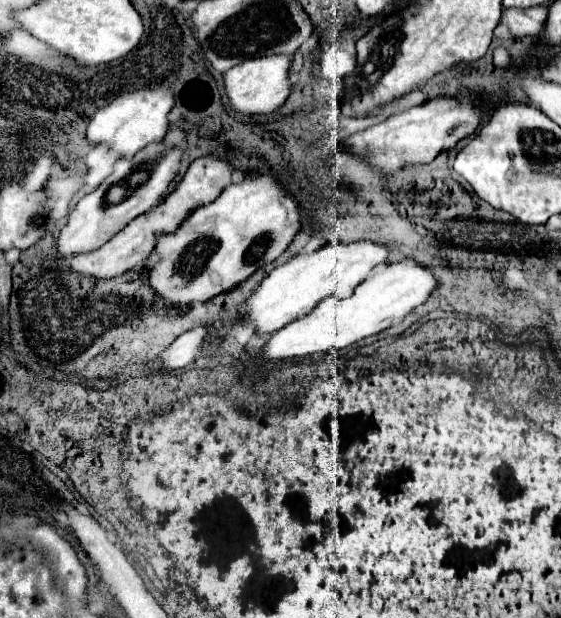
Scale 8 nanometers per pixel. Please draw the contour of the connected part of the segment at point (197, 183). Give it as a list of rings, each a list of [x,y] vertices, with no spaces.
[[[206,155],[206,157],[192,161],[192,165],[188,167],[180,185],[160,205],[150,209],[150,213],[144,213],[142,217],[136,217],[134,221],[130,221],[120,233],[116,233],[102,247],[76,255],[70,263],[70,267],[78,269],[78,273],[86,273],[92,277],[114,277],[114,275],[126,273],[128,269],[132,269],[136,265],[142,265],[148,259],[148,255],[154,251],[158,235],[174,233],[178,229],[178,225],[182,225],[182,221],[186,221],[198,207],[212,203],[222,193],[222,189],[232,183],[232,175],[236,171],[238,171],[238,167],[234,163],[230,163],[228,159],[214,157],[214,155]]]

